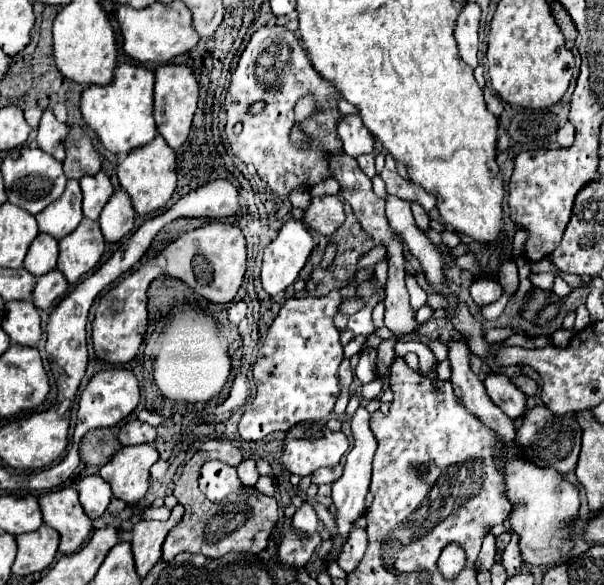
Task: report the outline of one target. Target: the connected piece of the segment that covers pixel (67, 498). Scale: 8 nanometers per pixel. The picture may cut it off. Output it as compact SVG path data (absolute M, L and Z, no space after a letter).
M60 488L46 492L38 498L44 524L52 526L60 534L60 552L76 552L92 530L92 520L86 516L78 502L74 488Z

